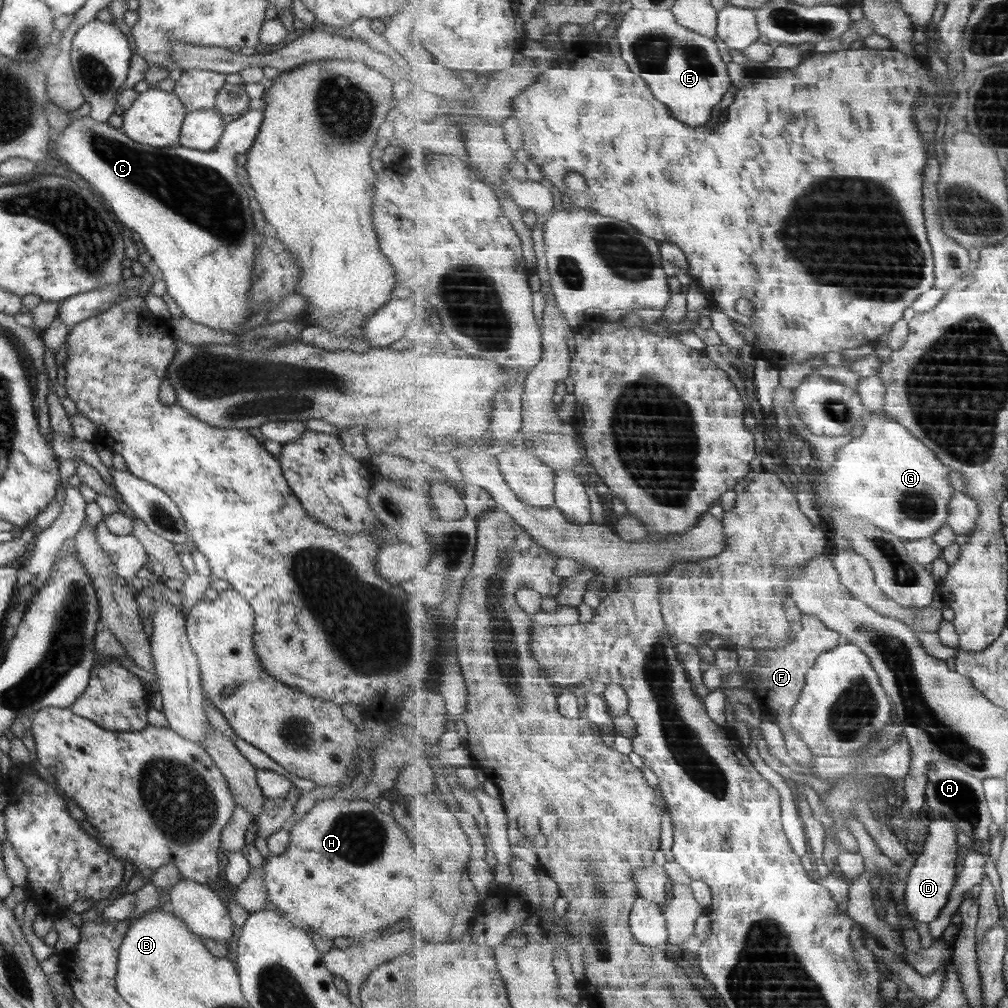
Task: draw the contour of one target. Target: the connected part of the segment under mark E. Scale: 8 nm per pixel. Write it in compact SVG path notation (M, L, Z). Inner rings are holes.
M631 8L616 29L616 40L625 62L645 82L663 104L671 106L671 114L689 126L705 126L713 118L713 110L729 92L732 79L728 64L721 60L715 40L679 25L672 10L640 10Z

